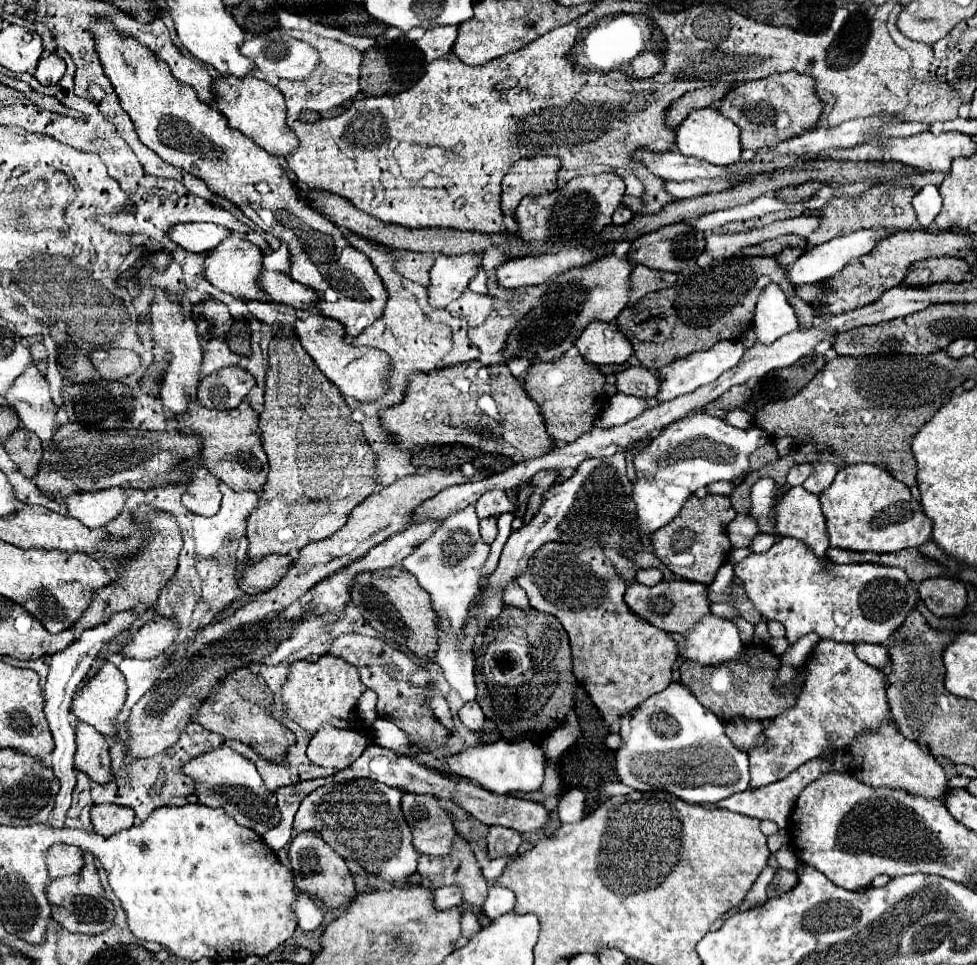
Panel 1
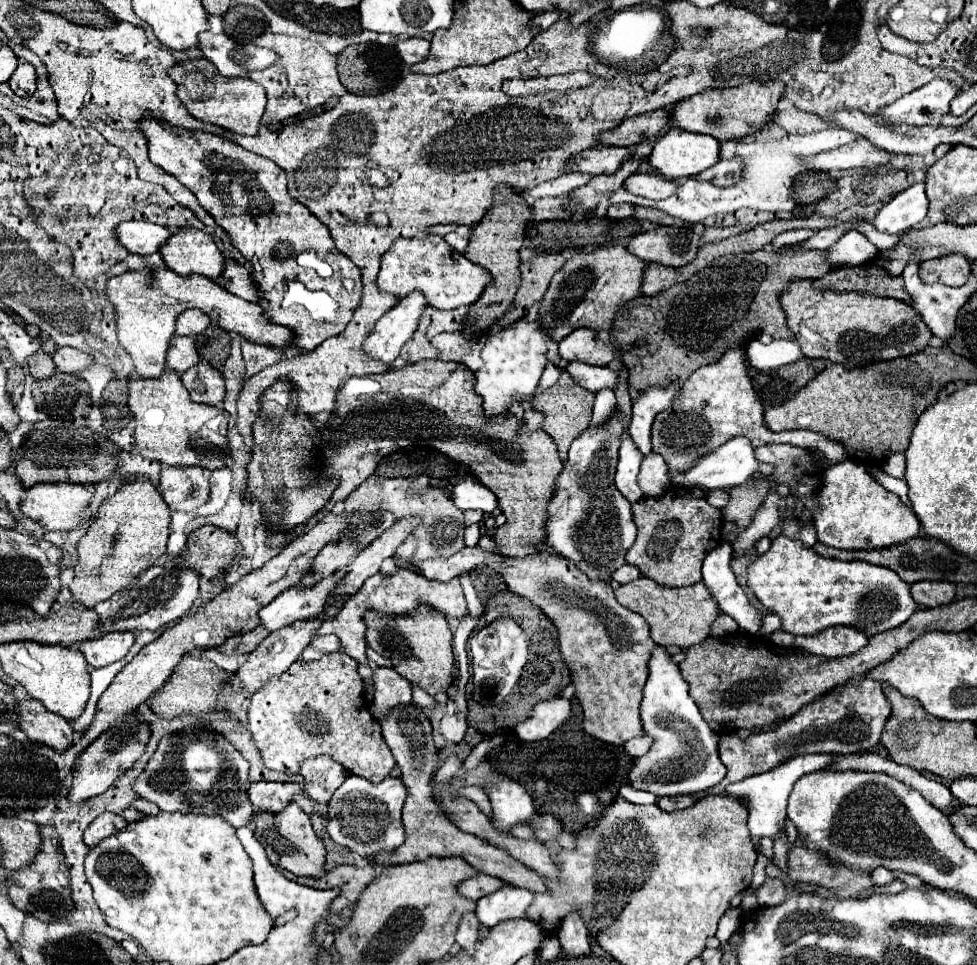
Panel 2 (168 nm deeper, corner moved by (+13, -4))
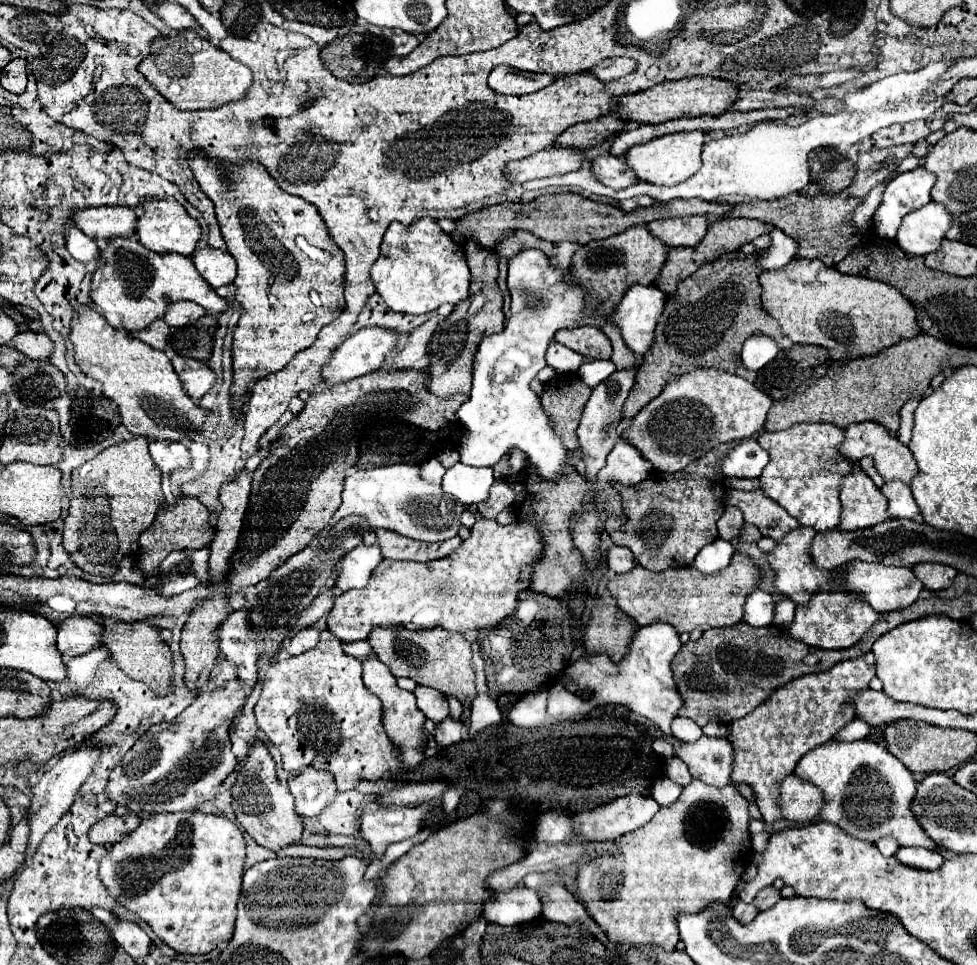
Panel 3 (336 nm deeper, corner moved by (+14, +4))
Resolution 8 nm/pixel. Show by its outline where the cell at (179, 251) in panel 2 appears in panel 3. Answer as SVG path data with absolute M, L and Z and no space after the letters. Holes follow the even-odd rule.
M145 198L135 208L137 214L137 240L145 244L145 248L153 252L177 252L183 256L191 256L201 238L201 226L195 218L191 218L183 206L173 198Z

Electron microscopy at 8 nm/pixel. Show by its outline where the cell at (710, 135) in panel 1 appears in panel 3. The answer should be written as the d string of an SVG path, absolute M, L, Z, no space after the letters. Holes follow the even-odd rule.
M701 130L695 132L677 132L677 134L667 134L653 138L645 144L635 144L625 152L623 162L635 172L637 180L657 184L657 186L675 186L685 182L689 176L701 168L701 150L703 150L703 140L705 134Z

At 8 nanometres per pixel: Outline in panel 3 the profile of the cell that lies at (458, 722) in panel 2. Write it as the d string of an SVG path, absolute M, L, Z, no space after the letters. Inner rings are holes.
M445 718L437 728L435 728L435 742L439 748L447 748L451 744L461 742L463 736L463 724L453 720L453 718Z

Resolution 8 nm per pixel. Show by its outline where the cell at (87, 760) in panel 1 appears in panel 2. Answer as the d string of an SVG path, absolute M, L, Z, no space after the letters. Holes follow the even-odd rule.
M20 700L20 728L28 734L30 740L46 744L48 748L56 748L56 752L64 752L70 744L76 742L76 732L68 724L66 718L50 712L38 700Z

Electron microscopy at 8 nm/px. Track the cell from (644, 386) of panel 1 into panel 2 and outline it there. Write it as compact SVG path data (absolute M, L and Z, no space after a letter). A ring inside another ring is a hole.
M570 362L566 370L576 380L576 384L580 384L590 392L600 392L602 388L610 388L610 390L618 388L618 374L606 366Z

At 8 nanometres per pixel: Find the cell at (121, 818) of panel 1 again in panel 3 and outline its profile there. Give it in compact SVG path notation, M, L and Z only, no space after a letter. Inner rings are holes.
M129 812L125 816L111 814L111 816L105 816L103 820L99 820L97 824L93 824L89 838L93 844L113 846L113 844L117 844L117 840L121 840L123 836L133 832L133 828L137 828L139 822L141 822L141 818L133 812Z

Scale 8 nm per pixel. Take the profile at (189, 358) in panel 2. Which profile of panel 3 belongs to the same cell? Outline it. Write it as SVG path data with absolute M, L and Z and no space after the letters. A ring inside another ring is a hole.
M155 320L153 324L149 324L149 328L141 330L137 338L157 350L165 350L165 344L169 338L169 326L165 324L165 320Z

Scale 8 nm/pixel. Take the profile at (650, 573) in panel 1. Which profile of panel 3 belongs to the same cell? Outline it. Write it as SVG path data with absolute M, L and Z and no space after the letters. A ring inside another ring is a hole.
M611 544L611 546L607 548L607 566L609 566L609 570L613 570L613 572L617 572L617 574L629 572L629 570L635 566L635 558L633 558L633 554L629 552L629 548Z

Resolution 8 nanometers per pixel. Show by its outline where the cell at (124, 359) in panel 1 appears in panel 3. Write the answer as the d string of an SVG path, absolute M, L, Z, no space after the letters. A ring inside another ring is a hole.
M21 332L9 344L31 360L47 360L53 350L53 342L43 332Z

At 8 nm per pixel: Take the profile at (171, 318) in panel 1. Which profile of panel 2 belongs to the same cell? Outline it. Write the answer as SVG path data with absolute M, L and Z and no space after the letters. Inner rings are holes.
M132 270L122 276L108 280L108 296L116 308L116 326L120 346L130 354L136 366L136 376L142 380L158 380L164 376L166 368L166 352L170 348L170 340L176 334L176 318L188 308L200 308L214 322L222 324L226 332L236 332L254 344L266 344L274 350L290 348L290 332L280 324L270 324L266 316L262 316L262 306L246 302L226 288L214 284L204 276L182 278L172 270Z

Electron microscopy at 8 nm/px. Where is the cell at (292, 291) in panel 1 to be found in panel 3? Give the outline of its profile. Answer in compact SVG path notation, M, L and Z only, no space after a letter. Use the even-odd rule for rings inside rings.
M205 246L205 248L197 248L197 252L193 252L191 260L193 260L197 272L201 274L201 278L211 288L221 288L235 280L237 264L235 264L233 256L229 256L229 252L221 252L211 246Z

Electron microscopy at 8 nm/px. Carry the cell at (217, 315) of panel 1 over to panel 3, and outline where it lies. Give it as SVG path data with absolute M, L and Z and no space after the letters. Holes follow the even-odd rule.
M173 302L167 312L165 312L165 322L173 328L181 328L185 324L191 324L191 322L197 322L201 316L205 316L207 310L201 308L199 304L195 302Z

